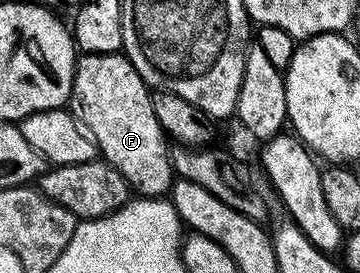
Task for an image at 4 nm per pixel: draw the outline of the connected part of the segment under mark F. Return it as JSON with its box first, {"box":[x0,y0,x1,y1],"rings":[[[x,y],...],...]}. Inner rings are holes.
{"box":[71,52,175,198],"rings":[[[115,52],[78,55],[71,104],[81,127],[93,137],[100,159],[115,166],[134,193],[161,198],[172,189],[175,173],[170,149],[165,149],[167,135],[155,118],[150,93],[128,56]]]}

